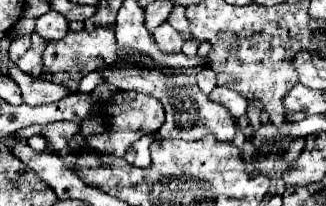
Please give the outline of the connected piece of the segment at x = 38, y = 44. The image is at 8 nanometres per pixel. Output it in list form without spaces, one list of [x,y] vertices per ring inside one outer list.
[[[32,33],[32,45],[30,45],[30,49],[22,55],[22,59],[18,61],[18,67],[24,71],[24,73],[28,73],[28,75],[32,75],[34,79],[40,79],[40,75],[42,75],[42,53],[44,53],[44,49],[46,49],[46,41],[38,35],[38,33]]]

